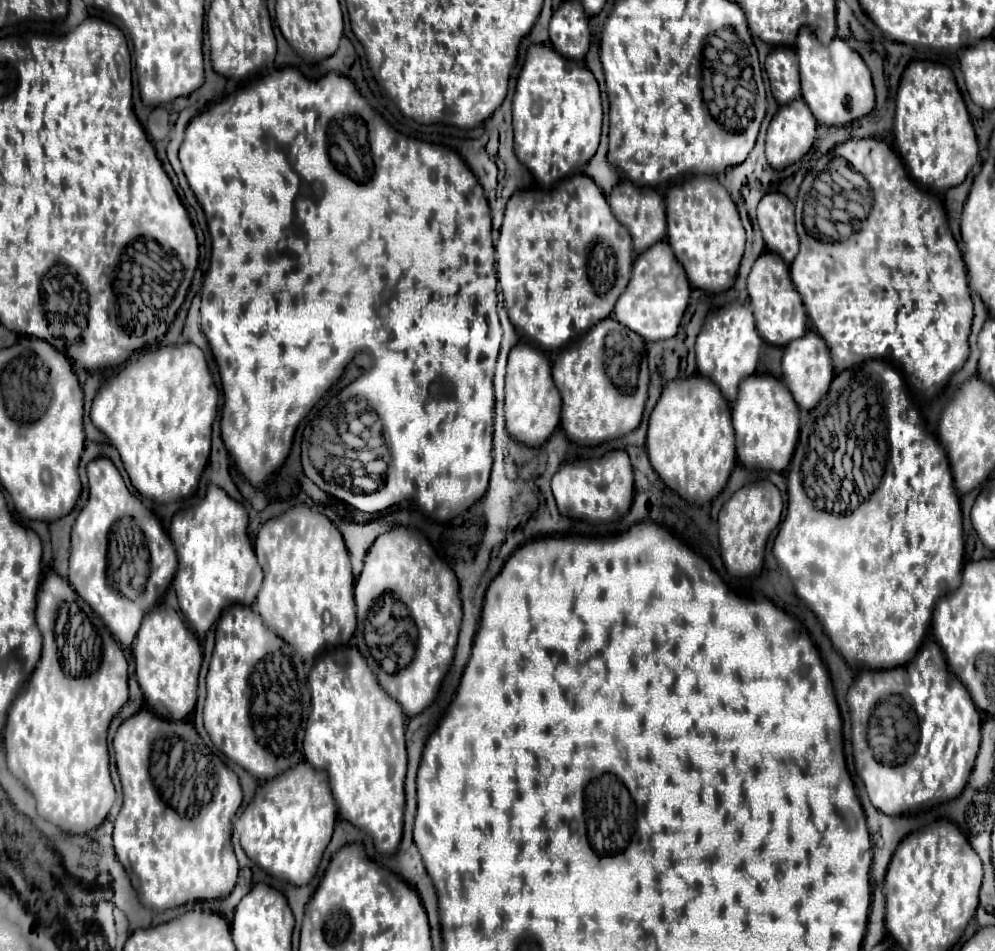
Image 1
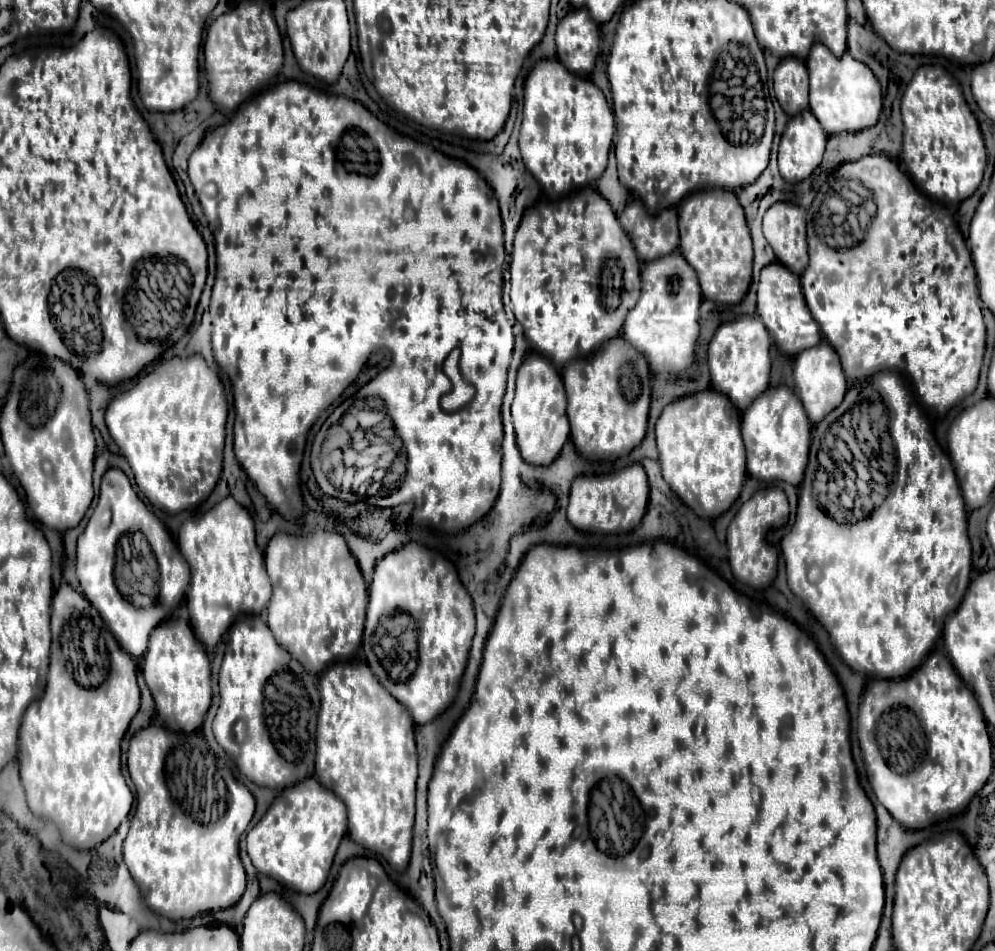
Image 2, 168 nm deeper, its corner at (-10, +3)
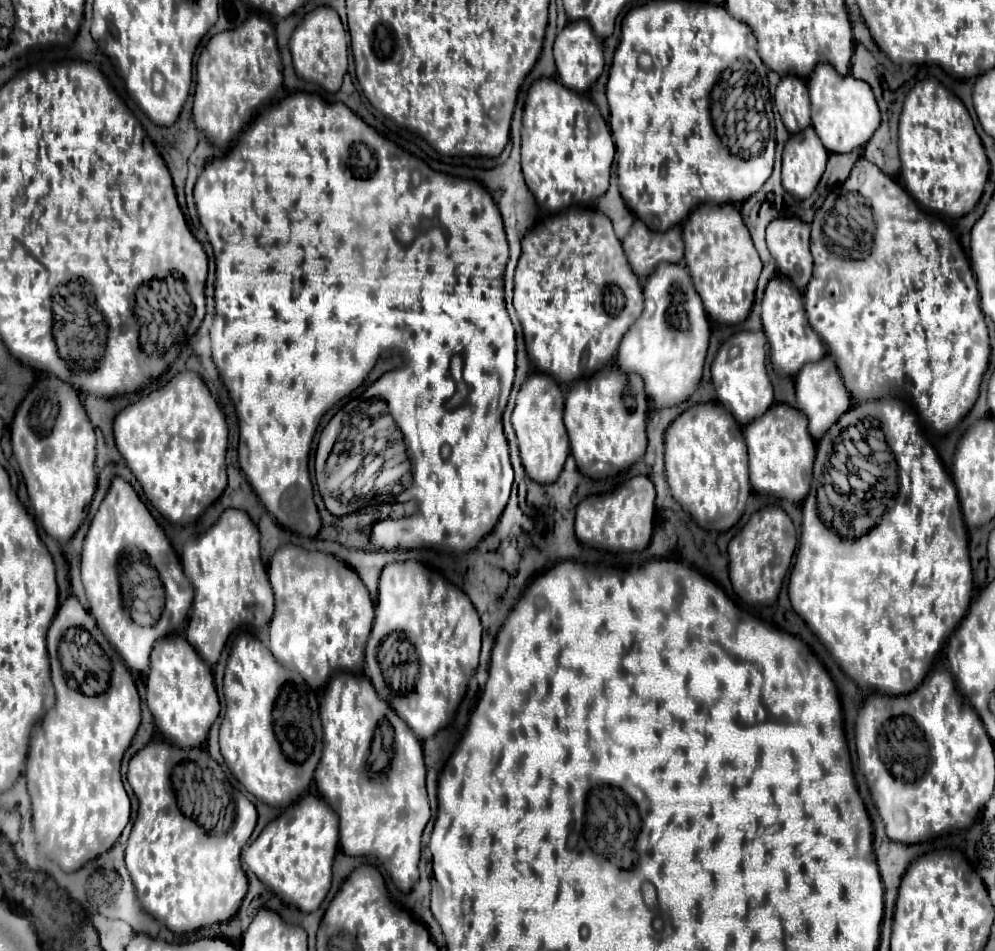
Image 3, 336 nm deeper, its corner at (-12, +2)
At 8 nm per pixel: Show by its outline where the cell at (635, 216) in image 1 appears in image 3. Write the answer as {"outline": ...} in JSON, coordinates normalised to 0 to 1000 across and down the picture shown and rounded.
{"outline":[[[639,229],[631,248],[625,252],[627,265],[639,290],[649,292],[663,275],[681,278],[687,269],[687,254],[683,238],[675,238],[669,244],[655,244]]]}

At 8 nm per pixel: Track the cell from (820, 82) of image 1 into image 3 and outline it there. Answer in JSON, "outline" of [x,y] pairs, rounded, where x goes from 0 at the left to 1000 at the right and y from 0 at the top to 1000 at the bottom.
{"outline":[[[824,65],[812,82],[816,107],[816,132],[832,160],[852,160],[868,154],[884,132],[884,114],[872,86],[856,78],[842,78],[832,65]]]}

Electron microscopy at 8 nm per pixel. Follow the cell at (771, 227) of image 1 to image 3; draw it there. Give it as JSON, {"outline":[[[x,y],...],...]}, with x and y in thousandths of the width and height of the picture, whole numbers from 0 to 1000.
{"outline":[[[780,229],[770,240],[770,254],[782,284],[808,305],[816,292],[814,236],[804,229]]]}

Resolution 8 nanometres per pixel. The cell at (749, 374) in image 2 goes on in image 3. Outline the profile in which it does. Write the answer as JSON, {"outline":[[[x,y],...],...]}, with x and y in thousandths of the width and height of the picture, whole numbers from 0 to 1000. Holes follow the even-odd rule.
{"outline":[[[766,347],[760,349],[742,349],[734,353],[730,360],[726,360],[718,381],[716,381],[716,402],[720,408],[720,419],[738,435],[742,446],[750,448],[756,444],[756,440],[762,440],[776,427],[776,404],[770,391],[770,353]],[[736,366],[742,366],[736,370]]]}

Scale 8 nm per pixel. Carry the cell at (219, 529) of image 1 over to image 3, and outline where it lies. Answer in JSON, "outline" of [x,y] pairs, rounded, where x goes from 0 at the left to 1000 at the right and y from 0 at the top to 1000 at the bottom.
{"outline":[[[227,534],[209,559],[193,566],[185,574],[183,595],[195,616],[195,635],[187,671],[209,698],[219,696],[227,671],[235,660],[243,656],[263,660],[271,654],[275,627],[261,587],[261,559],[247,538]]]}

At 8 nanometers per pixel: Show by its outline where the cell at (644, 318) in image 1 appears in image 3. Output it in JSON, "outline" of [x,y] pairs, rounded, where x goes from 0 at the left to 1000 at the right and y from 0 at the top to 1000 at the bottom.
{"outline":[[[663,278],[649,292],[647,328],[623,360],[625,381],[621,366],[621,385],[627,391],[643,393],[647,397],[651,419],[657,421],[661,427],[683,425],[695,416],[699,404],[706,397],[706,383],[712,368],[712,355],[712,332],[708,328],[704,309],[699,309],[695,301],[691,284],[685,278]]]}

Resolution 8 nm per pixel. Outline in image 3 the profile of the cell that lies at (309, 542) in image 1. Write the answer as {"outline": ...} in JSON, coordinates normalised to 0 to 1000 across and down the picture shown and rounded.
{"outline":[[[285,572],[277,578],[269,595],[269,606],[277,629],[277,641],[271,654],[271,686],[275,692],[283,700],[297,705],[312,723],[326,721],[338,705],[362,707],[366,698],[366,679],[376,650],[376,635],[366,612],[362,612],[362,606],[338,585],[326,578],[310,580],[297,572]]]}

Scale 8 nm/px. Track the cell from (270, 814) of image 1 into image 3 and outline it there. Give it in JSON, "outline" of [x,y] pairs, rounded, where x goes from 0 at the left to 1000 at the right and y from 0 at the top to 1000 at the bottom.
{"outline":[[[308,835],[275,860],[243,895],[243,911],[255,917],[287,951],[316,959],[328,944],[334,925],[334,904],[340,896],[340,860],[326,839]]]}

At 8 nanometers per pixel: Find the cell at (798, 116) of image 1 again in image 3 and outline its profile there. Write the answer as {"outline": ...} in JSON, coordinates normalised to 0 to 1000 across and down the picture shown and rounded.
{"outline":[[[816,132],[796,141],[786,160],[786,196],[790,202],[802,210],[812,208],[828,183],[830,168],[832,158]]]}

